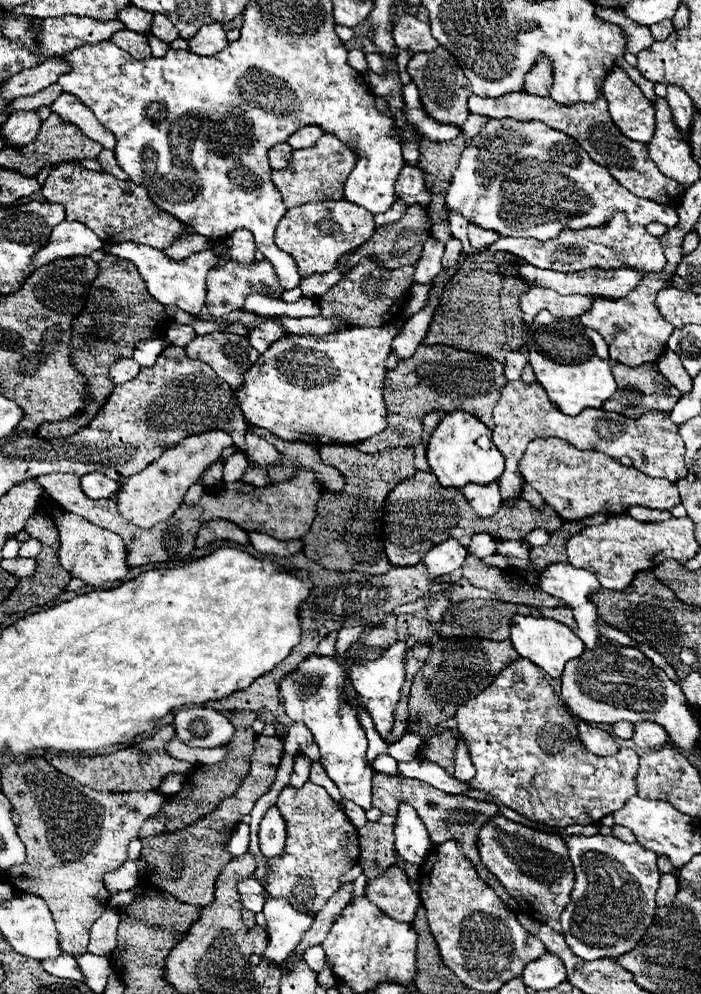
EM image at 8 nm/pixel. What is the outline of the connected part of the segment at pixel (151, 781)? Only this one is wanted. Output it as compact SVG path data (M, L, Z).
M171 724L161 726L153 736L145 738L139 744L133 744L129 748L111 752L111 754L103 754L103 756L63 756L63 754L53 754L47 752L45 760L55 766L59 772L71 776L73 780L93 788L93 790L109 790L109 792L149 792L149 790L157 790L161 780L171 774L171 772L179 772L179 774L189 774L189 770L193 768L193 764L189 762L181 762L181 760L171 760L171 756L163 750L165 742L169 742L175 736L175 728Z

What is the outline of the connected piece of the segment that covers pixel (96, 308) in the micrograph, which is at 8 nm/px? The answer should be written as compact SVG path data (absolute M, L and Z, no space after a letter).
M107 254L99 264L99 272L97 272L97 278L93 280L85 310L81 312L81 316L75 318L75 326L79 328L79 334L81 334L81 328L97 328L97 332L101 332L101 340L97 340L97 344L81 344L81 338L71 340L71 354L69 354L73 360L73 366L83 374L85 382L87 382L85 394L89 396L91 404L87 404L79 414L75 414L71 418L65 418L61 422L41 424L37 434L41 434L43 438L65 436L65 434L69 436L69 434L77 432L77 428L83 428L109 398L113 382L109 380L107 370L117 360L131 358L135 344L139 340L165 336L167 324L169 324L169 316L165 312L165 306L147 294L145 282L139 276L137 266L131 260L123 260L119 256Z

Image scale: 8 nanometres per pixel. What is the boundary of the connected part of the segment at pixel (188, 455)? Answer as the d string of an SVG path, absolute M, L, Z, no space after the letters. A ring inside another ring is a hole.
M209 430L189 436L181 440L177 446L165 450L157 462L149 464L149 468L145 468L141 474L135 474L123 482L123 488L117 494L121 516L125 516L129 522L133 522L139 528L151 528L157 522L167 520L179 508L189 486L193 486L199 480L201 472L211 462L217 462L221 458L221 452L231 444L233 440L227 432Z

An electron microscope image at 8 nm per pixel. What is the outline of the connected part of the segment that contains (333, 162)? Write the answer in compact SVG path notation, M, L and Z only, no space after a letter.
M323 134L311 148L295 150L287 168L273 170L271 180L281 192L281 198L287 208L295 208L307 202L339 200L343 198L343 184L355 166L355 158L357 156L353 154L353 150L343 146L341 140L333 138L331 134Z

